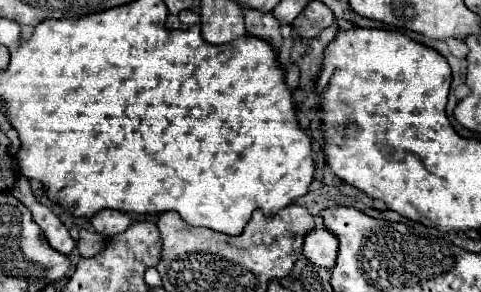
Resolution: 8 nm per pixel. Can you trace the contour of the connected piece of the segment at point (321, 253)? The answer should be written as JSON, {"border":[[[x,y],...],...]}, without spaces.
{"border":[[[315,228],[305,236],[303,254],[315,266],[331,270],[337,258],[337,238],[329,234],[325,228]]]}

